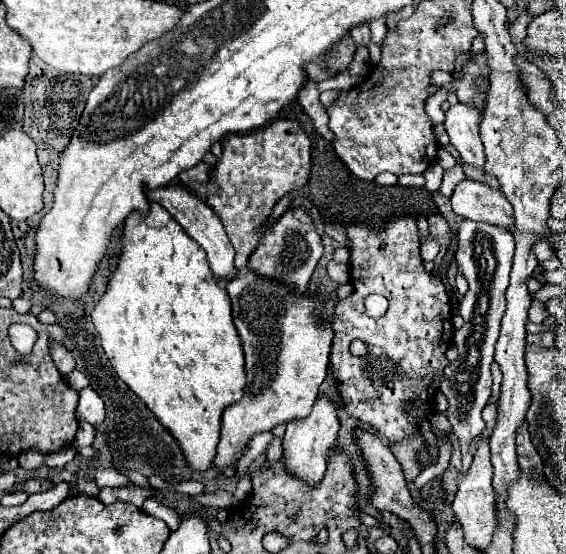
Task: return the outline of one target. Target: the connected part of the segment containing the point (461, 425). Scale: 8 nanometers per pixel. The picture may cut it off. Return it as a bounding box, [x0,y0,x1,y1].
[438,221,516,479]

